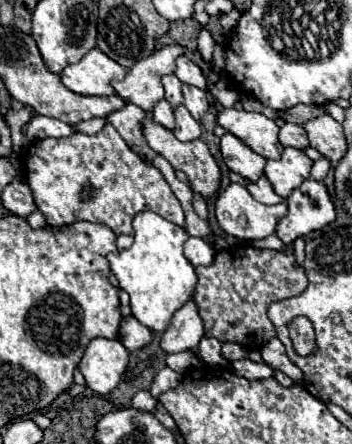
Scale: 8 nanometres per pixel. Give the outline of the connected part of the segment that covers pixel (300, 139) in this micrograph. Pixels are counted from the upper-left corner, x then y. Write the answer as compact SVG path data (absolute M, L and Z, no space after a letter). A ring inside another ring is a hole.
M285 124L281 130L279 130L279 142L287 148L287 146L293 146L293 148L307 148L309 142L307 142L307 134L305 130L299 126L299 124Z

